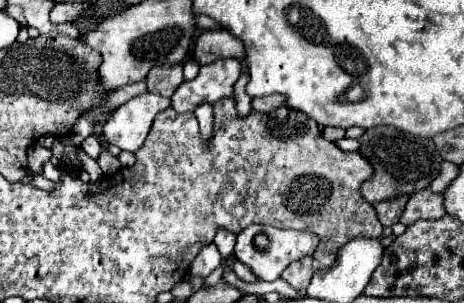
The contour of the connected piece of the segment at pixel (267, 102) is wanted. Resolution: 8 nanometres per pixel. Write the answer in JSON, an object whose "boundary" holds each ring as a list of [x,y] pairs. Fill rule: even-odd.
{"boundary":[[[259,97],[259,99],[251,101],[251,109],[259,111],[259,113],[273,111],[275,107],[281,107],[281,105],[283,105],[283,97]]]}

